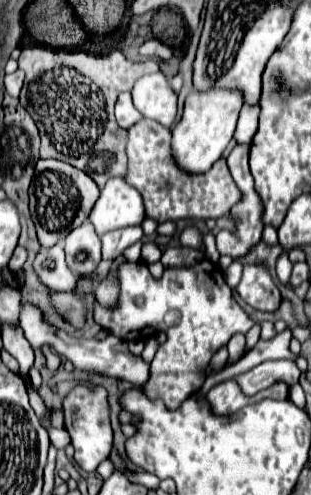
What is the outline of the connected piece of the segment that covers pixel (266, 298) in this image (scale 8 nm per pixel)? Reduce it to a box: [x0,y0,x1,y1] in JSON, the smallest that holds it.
[236,263,282,311]

